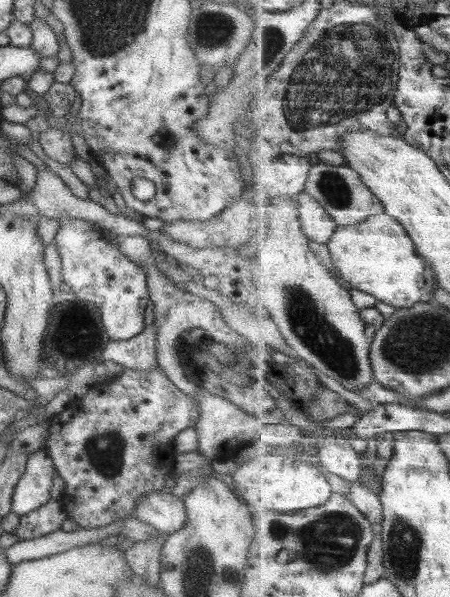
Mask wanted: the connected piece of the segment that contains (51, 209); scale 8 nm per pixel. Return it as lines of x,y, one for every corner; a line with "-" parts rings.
37,171
35,185
28,194
30,200
36,205
40,215
46,216
48,219
57,219
60,215
70,215
70,218
80,218
92,223
96,223
100,227
104,227
112,231
114,235
121,236
146,236
147,231
142,224
134,221
124,215
113,215
108,213
104,207
98,203
91,201
89,198
80,199
70,193
70,189
60,180
58,175
50,171

